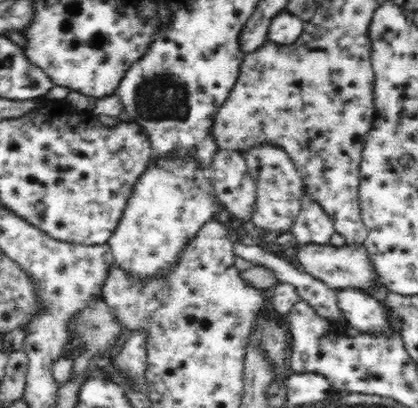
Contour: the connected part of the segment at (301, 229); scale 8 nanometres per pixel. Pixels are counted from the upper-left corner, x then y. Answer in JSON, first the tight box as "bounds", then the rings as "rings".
{"bounds":[289,189,335,246],"rings":[[[304,189],[304,197],[301,199],[301,212],[290,227],[289,236],[297,245],[306,246],[308,244],[328,244],[334,233],[335,229],[330,216],[324,212],[320,204],[313,203],[312,199],[305,195]]]}

